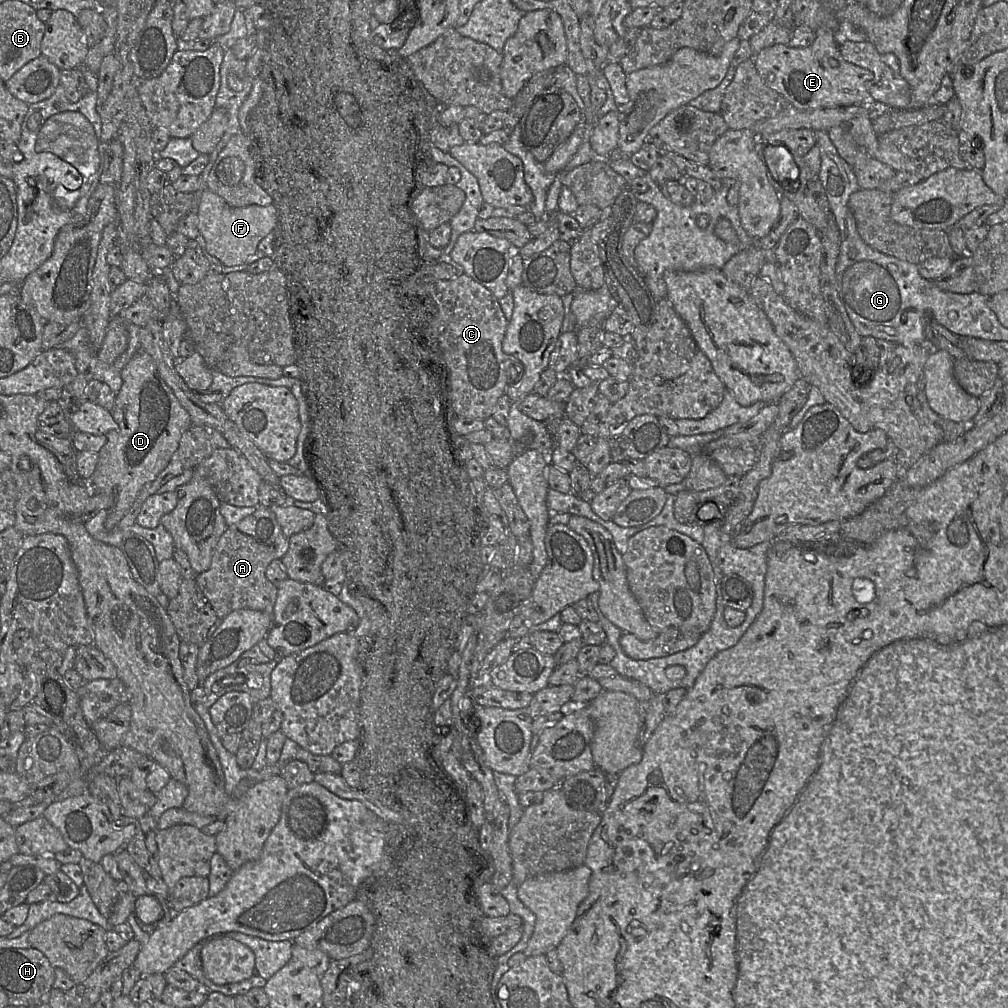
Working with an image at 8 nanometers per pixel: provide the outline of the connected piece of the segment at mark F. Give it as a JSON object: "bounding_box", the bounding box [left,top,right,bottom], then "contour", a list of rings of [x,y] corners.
{"bounding_box":[198,189,278,266],"contour":[[[205,189],[200,196],[198,230],[205,239],[208,253],[218,258],[223,266],[245,264],[247,258],[258,251],[261,240],[274,232],[277,223],[278,212],[273,204],[233,208],[223,198],[208,189]]]}

